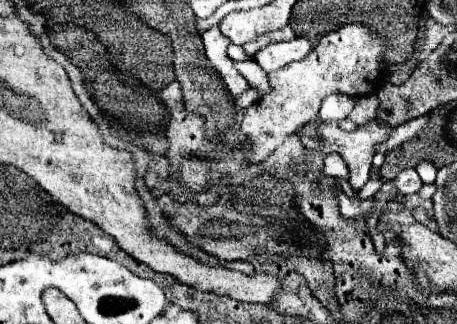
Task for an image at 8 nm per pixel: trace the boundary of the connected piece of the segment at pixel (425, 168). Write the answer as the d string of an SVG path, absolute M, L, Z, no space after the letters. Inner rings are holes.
M428 160L420 162L420 164L416 166L416 172L418 172L418 176L420 176L420 180L422 180L424 184L432 184L434 178L436 178L436 168L434 168L434 164L428 162Z

